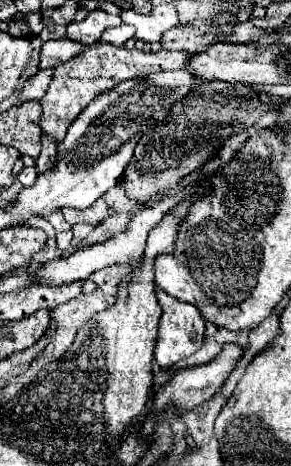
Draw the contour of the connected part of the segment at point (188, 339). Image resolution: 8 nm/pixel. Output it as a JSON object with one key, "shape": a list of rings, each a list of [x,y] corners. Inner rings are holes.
{"shape":[[[156,290],[156,298],[162,308],[162,316],[160,316],[160,326],[158,326],[154,358],[162,368],[170,368],[172,364],[176,364],[182,358],[188,358],[190,354],[194,354],[202,346],[206,326],[204,326],[202,314],[192,304],[186,304],[182,300],[174,300],[174,296],[168,296],[162,290]]]}

